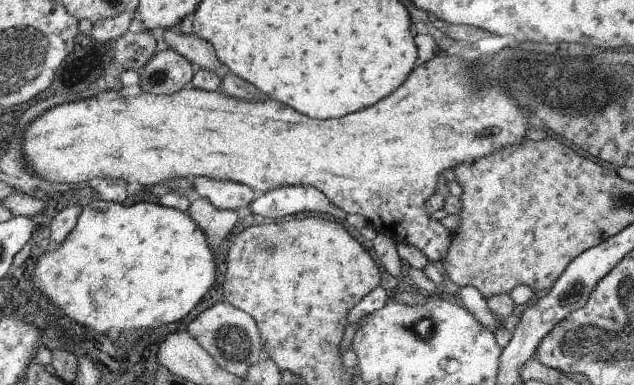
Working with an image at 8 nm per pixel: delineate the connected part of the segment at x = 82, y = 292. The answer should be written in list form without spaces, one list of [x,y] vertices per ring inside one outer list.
[[[96,200],[96,202],[90,202],[88,206],[82,208],[78,220],[76,220],[76,226],[72,230],[72,234],[66,236],[64,244],[58,246],[56,250],[52,252],[46,252],[38,258],[38,266],[34,266],[34,274],[30,276],[32,278],[32,292],[36,296],[44,294],[54,306],[60,308],[60,312],[64,312],[64,316],[72,318],[74,322],[78,324],[84,324],[84,326],[92,326],[96,332],[110,332],[110,334],[120,334],[120,330],[128,330],[128,328],[158,328],[158,326],[164,326],[164,324],[172,324],[172,322],[178,322],[182,320],[202,298],[204,294],[214,286],[214,280],[216,280],[216,262],[214,262],[214,250],[210,248],[208,240],[206,240],[206,234],[202,232],[202,228],[182,210],[176,210],[176,208],[166,208],[162,204],[152,204],[152,202],[138,202],[134,206],[120,206],[120,204],[114,204],[114,202],[102,202],[102,200]]]

